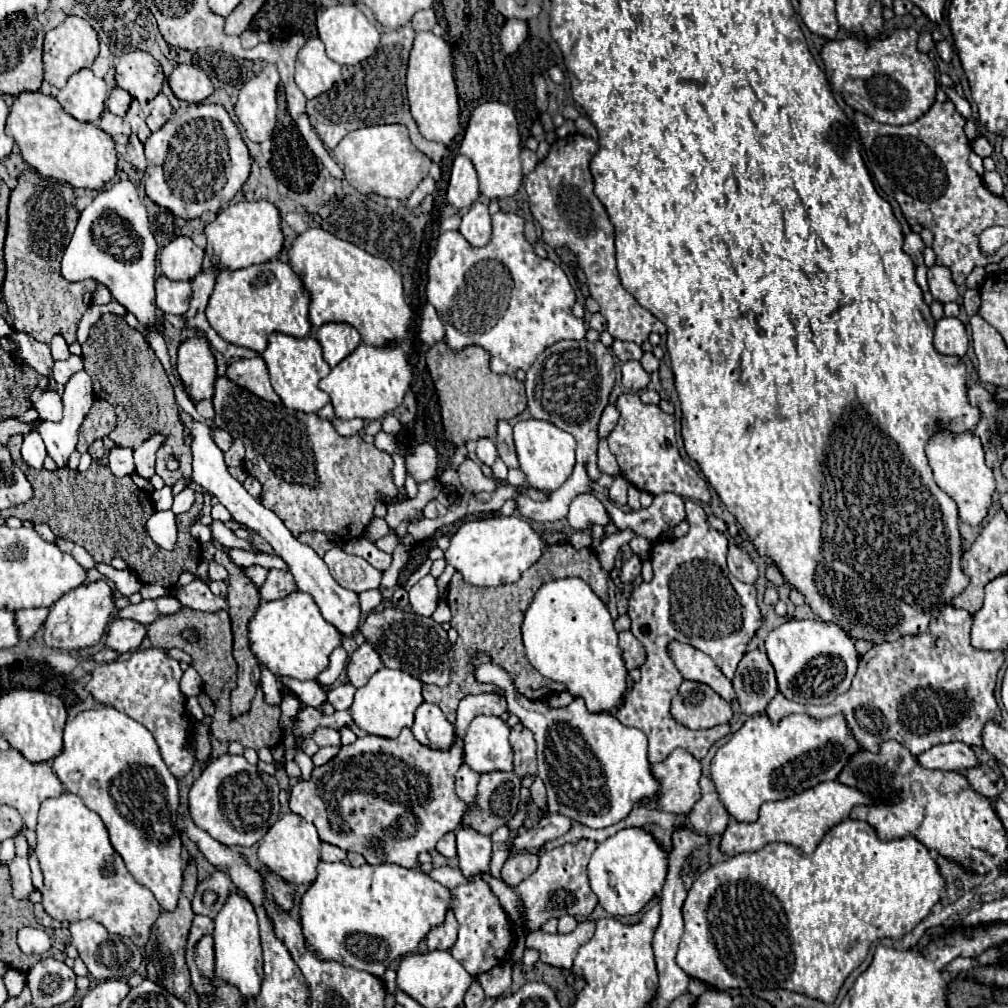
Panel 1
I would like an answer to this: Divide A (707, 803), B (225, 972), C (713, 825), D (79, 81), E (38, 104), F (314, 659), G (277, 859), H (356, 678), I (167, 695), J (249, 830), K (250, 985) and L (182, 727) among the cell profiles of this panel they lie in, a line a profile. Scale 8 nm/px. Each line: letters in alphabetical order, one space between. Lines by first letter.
A C
B K
D
E
F
G
H
I L
J

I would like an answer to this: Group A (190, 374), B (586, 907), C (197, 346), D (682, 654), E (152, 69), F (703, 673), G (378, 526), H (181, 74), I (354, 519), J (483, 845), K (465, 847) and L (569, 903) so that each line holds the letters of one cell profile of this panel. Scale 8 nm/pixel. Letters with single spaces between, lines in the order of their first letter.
A C
B L
D F
E
G
H
I
J K

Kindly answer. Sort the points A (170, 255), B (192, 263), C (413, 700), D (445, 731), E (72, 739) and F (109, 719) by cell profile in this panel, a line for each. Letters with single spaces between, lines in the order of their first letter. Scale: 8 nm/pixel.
A B
C
D
E F

